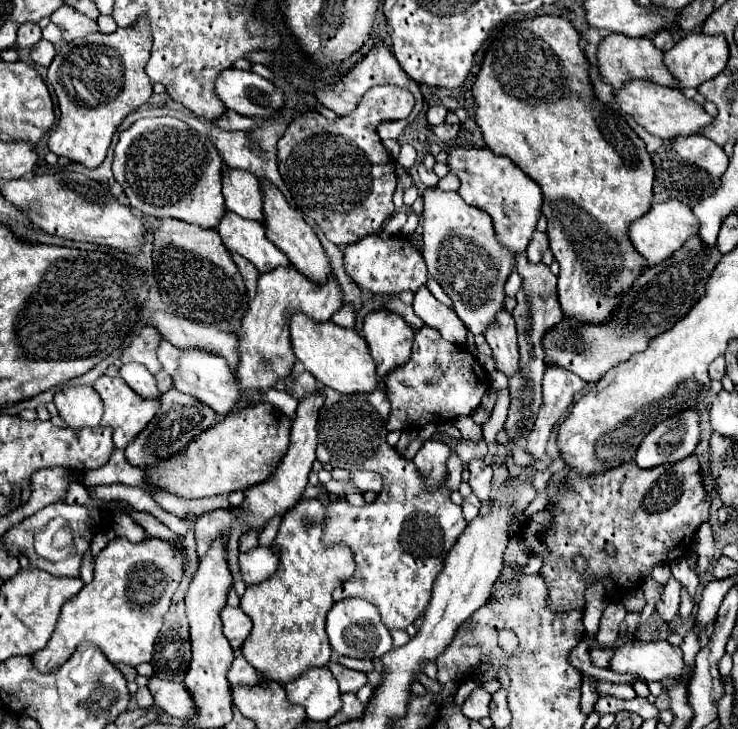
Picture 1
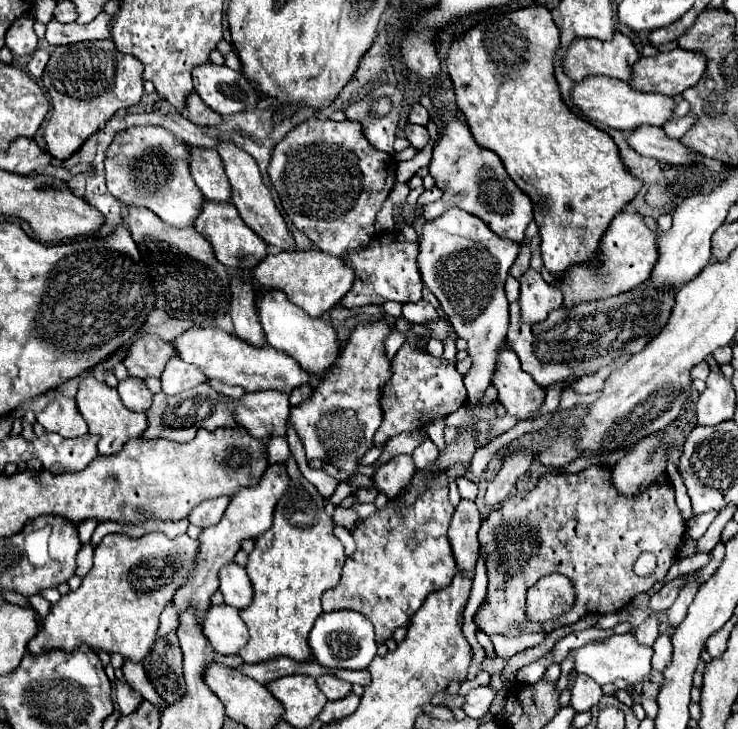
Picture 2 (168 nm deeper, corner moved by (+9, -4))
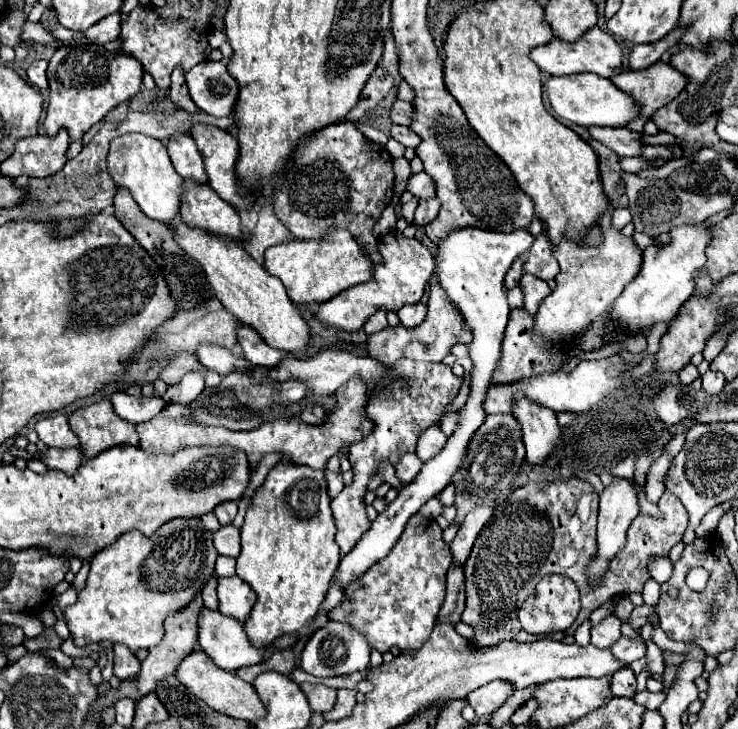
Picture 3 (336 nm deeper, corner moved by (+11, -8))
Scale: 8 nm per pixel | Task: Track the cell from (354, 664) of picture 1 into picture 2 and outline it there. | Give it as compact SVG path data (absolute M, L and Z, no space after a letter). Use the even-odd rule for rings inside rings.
M336 671L336 675L352 685L362 685L366 687L370 683L370 673L368 671Z

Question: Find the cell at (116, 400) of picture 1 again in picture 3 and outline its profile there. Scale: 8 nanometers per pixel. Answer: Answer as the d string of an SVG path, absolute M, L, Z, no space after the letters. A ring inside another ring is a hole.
M108 397L98 403L76 409L70 417L70 429L78 435L86 457L96 457L98 453L128 443L138 445L136 425L120 419Z

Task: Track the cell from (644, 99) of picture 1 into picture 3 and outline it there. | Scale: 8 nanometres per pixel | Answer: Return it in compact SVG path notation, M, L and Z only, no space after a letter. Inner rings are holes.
M578 73L566 77L548 77L544 81L552 109L576 125L584 127L626 127L638 117L636 101L630 95L624 95L610 79L604 79L594 73Z

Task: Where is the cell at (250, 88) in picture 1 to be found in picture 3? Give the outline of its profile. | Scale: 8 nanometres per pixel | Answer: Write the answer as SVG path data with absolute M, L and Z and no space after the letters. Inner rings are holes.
M202 61L186 73L186 85L200 111L230 117L238 101L238 83L220 61Z

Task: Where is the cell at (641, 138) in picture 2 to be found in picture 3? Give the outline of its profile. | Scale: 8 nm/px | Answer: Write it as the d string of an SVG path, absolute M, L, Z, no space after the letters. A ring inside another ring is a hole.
M590 127L590 135L620 157L640 157L644 147L642 135L626 127Z

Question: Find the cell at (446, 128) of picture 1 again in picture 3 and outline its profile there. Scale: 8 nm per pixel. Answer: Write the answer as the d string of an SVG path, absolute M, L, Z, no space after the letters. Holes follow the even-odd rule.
M392 125L390 135L392 135L396 141L400 141L404 147L412 147L412 149L414 149L414 147L420 145L420 137L418 137L414 131L410 131L410 127Z

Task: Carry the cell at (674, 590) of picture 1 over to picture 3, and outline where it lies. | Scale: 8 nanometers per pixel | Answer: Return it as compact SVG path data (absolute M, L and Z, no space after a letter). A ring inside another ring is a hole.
M620 637L614 645L612 645L612 653L626 665L630 665L636 659L642 659L646 655L646 641L642 637L638 639L628 639L628 637Z

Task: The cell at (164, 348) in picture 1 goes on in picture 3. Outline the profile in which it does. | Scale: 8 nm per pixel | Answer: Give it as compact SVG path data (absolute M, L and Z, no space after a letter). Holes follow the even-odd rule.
M192 371L180 379L180 383L170 385L162 399L166 403L190 403L204 391L204 375L200 371Z

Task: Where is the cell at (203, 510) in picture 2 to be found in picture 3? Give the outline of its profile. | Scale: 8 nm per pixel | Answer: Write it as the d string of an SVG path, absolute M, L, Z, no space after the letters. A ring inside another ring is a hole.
M236 501L220 503L220 505L216 507L216 511L212 511L212 513L218 517L220 525L230 525L230 523L232 523L232 519L236 517Z

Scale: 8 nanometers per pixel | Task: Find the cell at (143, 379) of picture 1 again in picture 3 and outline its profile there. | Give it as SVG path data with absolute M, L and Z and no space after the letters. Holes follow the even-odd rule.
M124 391L112 393L110 401L114 405L114 411L130 423L144 423L166 407L166 403L160 397L144 397L144 395L136 397L136 395L128 395Z

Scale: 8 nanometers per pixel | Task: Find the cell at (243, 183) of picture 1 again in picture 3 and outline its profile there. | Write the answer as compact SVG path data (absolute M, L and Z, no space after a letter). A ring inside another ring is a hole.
M186 133L174 135L168 143L168 153L170 153L170 159L172 159L178 175L182 175L182 179L192 181L196 185L208 183L202 155L190 135L186 135Z

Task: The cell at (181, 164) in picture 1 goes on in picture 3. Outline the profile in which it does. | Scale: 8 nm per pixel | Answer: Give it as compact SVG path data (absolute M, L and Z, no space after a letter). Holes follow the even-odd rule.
M126 133L112 139L108 155L108 173L118 189L130 191L132 199L150 219L162 221L166 225L178 219L184 181L180 179L180 175L176 175L176 169L172 167L172 161L168 159L168 151L162 141L156 141L142 133Z

